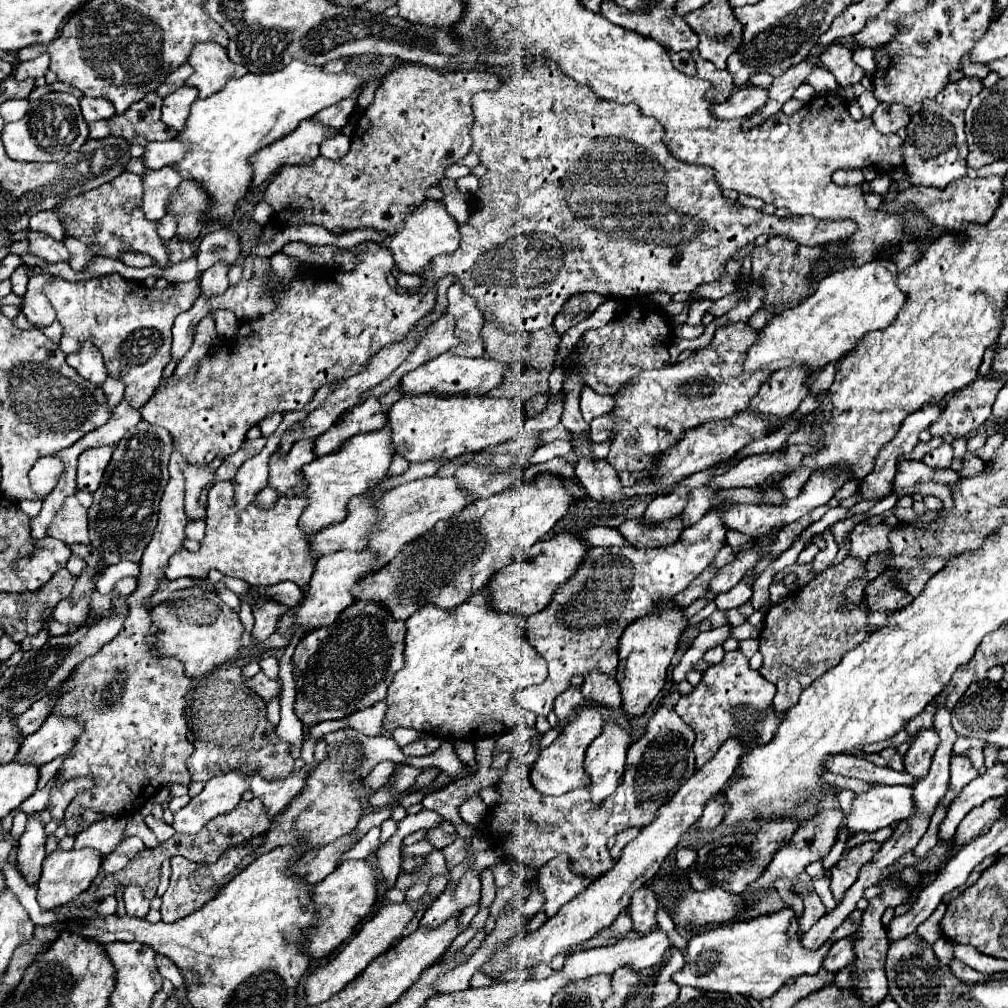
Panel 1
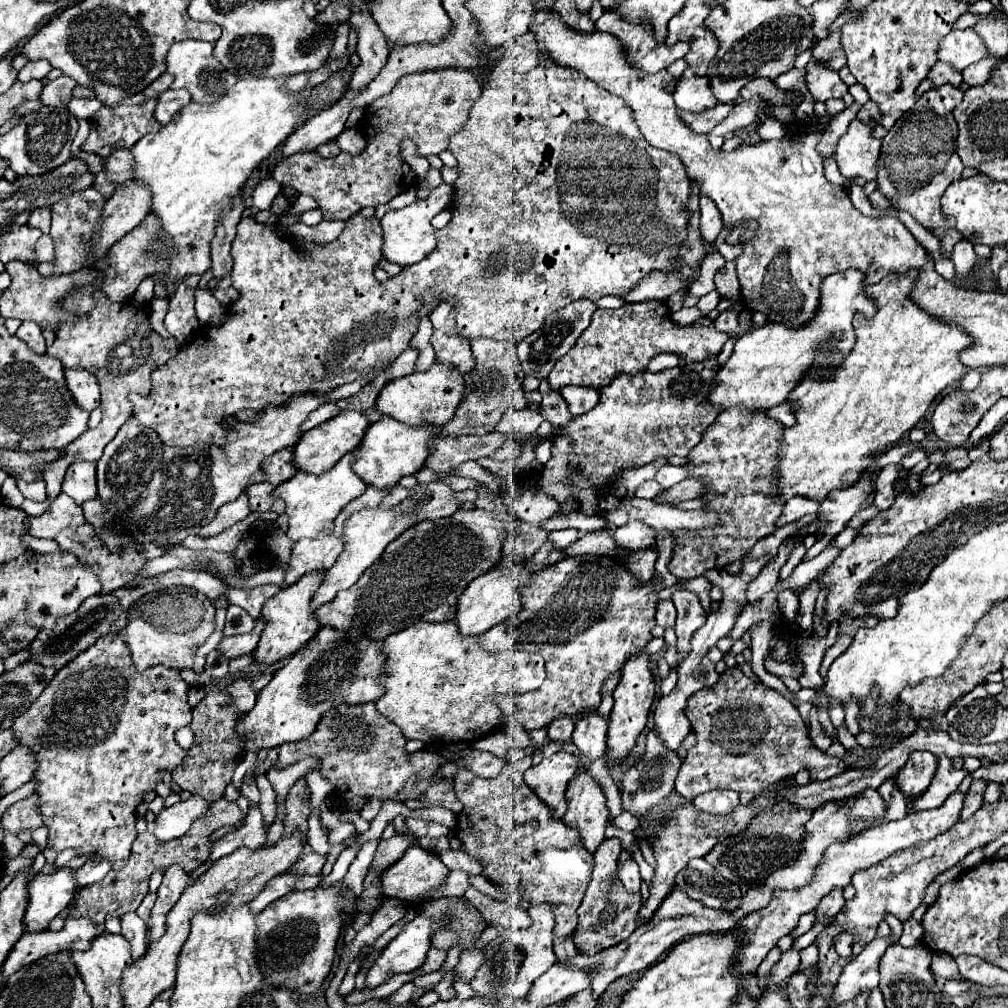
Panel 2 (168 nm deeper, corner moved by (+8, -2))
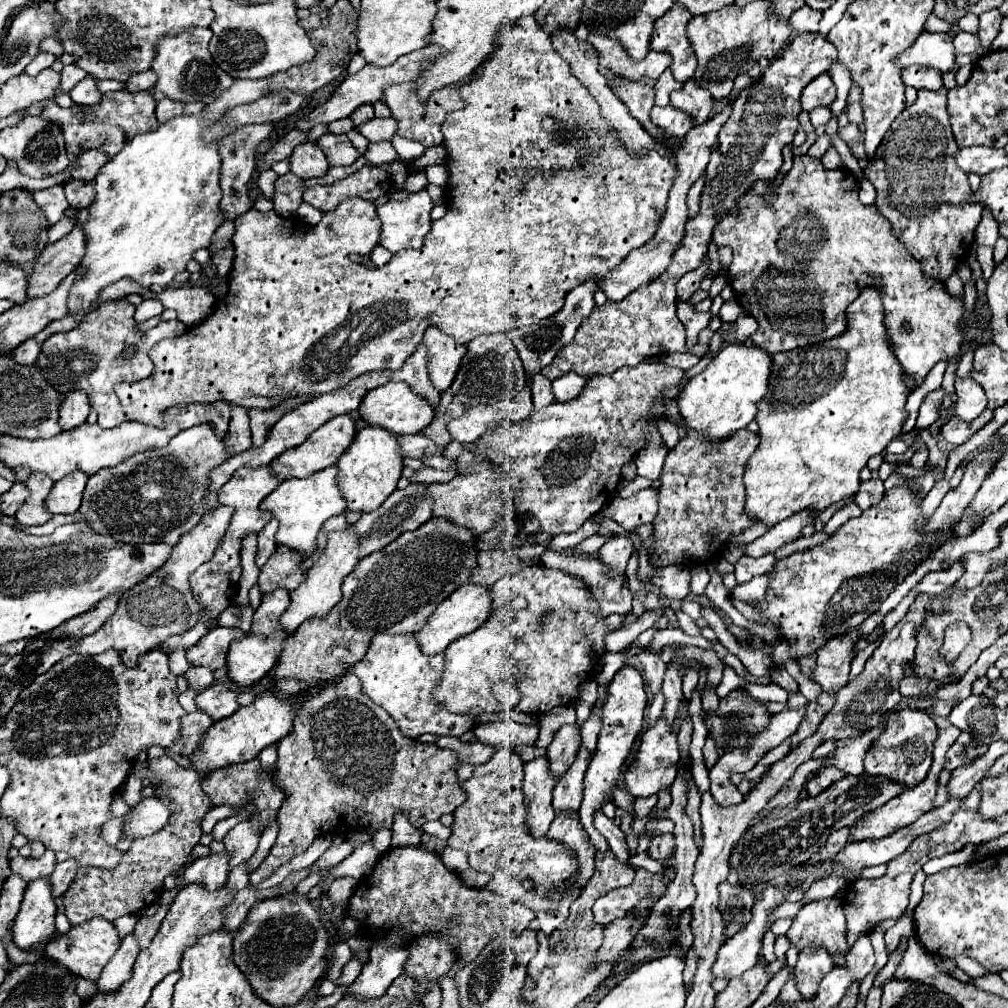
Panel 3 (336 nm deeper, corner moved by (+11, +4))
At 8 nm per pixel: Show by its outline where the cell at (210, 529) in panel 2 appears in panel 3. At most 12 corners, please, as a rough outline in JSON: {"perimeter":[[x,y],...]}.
{"perimeter":[[228,506],[182,534],[170,560],[120,596],[74,652],[140,654],[200,618],[188,576],[214,556]]}

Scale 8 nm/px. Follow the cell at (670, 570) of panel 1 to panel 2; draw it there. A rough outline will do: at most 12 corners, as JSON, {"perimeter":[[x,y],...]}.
{"perimeter":[[583,554],[479,636],[545,658],[527,730],[597,708],[653,640],[661,578]]}

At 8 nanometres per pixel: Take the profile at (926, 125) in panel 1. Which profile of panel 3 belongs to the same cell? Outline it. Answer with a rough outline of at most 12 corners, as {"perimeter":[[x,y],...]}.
{"perimeter":[[946,88],[920,90],[864,170],[876,208],[944,282],[982,214]]}

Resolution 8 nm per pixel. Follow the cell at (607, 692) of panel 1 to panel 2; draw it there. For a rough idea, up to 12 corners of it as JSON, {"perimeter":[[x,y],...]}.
{"perimeter":[[597,710],[575,718],[573,744],[583,752],[579,768],[607,748],[607,718]]}

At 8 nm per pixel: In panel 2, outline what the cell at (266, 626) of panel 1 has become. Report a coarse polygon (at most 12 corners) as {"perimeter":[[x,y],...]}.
{"perimeter":[[255,620],[249,634],[223,638],[219,650],[227,658],[253,652],[263,620]]}

